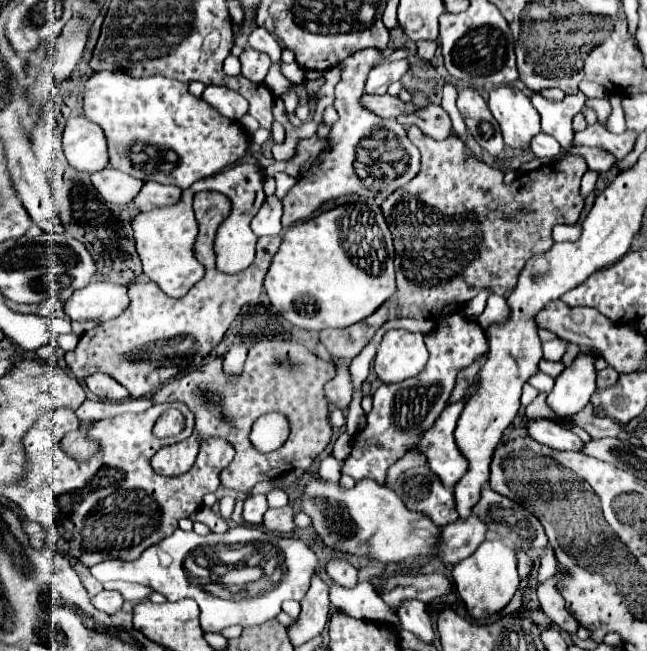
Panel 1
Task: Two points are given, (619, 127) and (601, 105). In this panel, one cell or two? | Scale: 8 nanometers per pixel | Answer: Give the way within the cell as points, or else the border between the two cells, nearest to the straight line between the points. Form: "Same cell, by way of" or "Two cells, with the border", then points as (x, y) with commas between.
Two cells, with the border (605, 125), (607, 119), (611, 114), (611, 104), (609, 100)

